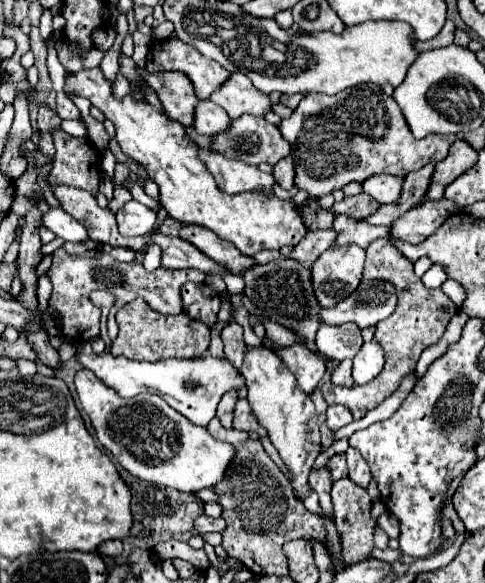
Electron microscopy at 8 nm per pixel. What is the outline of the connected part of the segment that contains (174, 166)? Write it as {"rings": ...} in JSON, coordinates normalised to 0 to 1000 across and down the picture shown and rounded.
{"rings":[[[206,115],[136,129],[132,156],[140,163],[186,170],[186,177],[235,211],[239,242],[252,262],[301,290],[305,307],[330,324],[330,352],[375,386],[425,389],[454,410],[482,417],[495,434],[515,441],[540,427],[610,420],[631,403],[619,362],[602,345],[581,345],[569,338],[544,345],[544,338],[528,338],[528,331],[458,331],[445,321],[437,297],[408,269],[404,252],[392,249],[396,238],[384,228],[384,218],[363,208],[346,208],[330,187],[301,173],[285,173],[272,163],[243,170],[231,160],[231,142],[214,132]]]}

